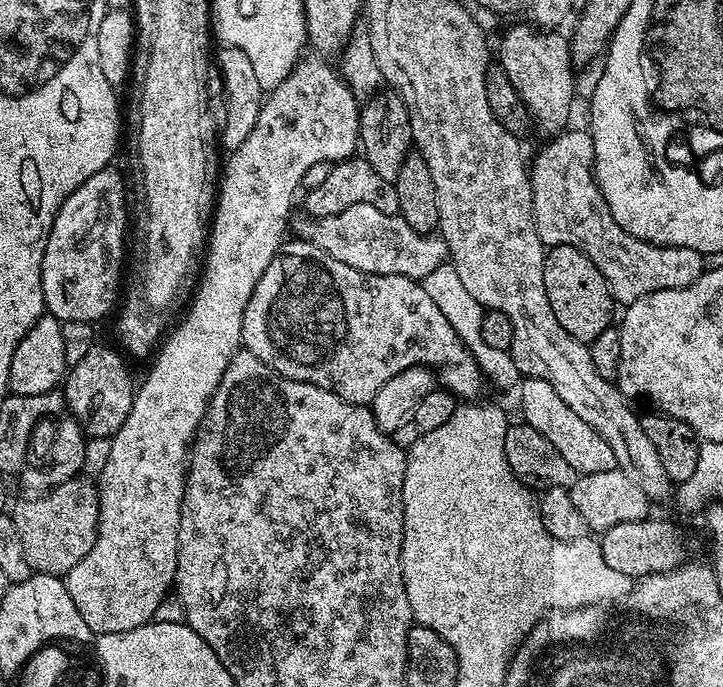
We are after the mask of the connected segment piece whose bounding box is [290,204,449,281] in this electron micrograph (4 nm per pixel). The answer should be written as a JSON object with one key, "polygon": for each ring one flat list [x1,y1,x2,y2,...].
{"polygon":[[359,204,342,210,342,214,303,219,293,219,291,231,293,228,299,239,311,240,326,250,330,258,338,258,338,262,346,262,346,266,354,266,354,270,423,281,426,274,438,270,449,259,448,248,439,235,412,230,399,214,382,214,382,210,374,210,374,206]]}

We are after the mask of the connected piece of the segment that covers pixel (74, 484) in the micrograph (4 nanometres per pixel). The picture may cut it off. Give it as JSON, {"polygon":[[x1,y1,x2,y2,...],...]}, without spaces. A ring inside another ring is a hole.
{"polygon":[[84,479,67,480,49,487,47,489,49,492,45,496,28,496,25,500,18,501,16,505,15,503,11,505,13,508,10,508,10,515,14,527,18,529,18,538,22,538,22,554,33,573,41,572,64,578,70,570,74,570,74,566,78,566,78,562,82,562,82,558,86,558,86,554,90,554,100,525,100,493,93,481,91,484]]}

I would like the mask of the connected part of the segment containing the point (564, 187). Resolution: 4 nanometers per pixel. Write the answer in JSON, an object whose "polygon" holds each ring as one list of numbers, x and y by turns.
{"polygon":[[565,130,547,141,548,145,530,164,534,226,548,248,574,246,598,266,606,278,617,305,627,306,651,292,690,286,706,270,706,256,689,248,671,248,634,238,610,214,606,198,596,184,594,146,591,131]]}

